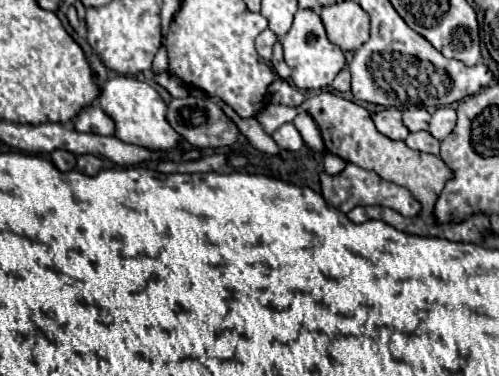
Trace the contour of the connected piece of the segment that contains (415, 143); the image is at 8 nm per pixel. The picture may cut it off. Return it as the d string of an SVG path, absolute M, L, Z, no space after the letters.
M428 131L410 133L404 143L406 143L410 149L422 151L422 153L432 153L432 155L438 155L438 153L440 153L440 141L434 139Z

